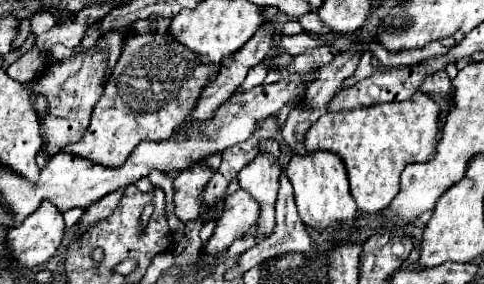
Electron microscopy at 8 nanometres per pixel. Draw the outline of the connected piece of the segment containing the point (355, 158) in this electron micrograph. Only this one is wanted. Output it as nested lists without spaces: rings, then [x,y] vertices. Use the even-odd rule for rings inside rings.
[[[414,93],[412,99],[400,103],[380,103],[376,107],[346,111],[340,115],[322,115],[306,131],[304,147],[308,153],[336,153],[348,171],[350,193],[364,213],[376,213],[400,191],[400,171],[408,163],[430,161],[438,147],[438,115],[436,103],[424,93]]]

